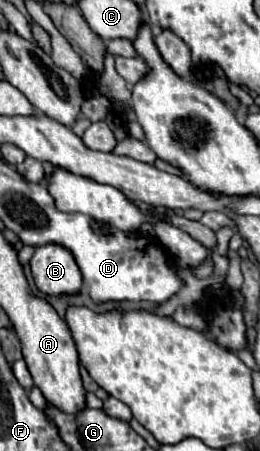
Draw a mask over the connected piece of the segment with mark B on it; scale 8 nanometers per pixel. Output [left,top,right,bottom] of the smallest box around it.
[30,243,82,295]

